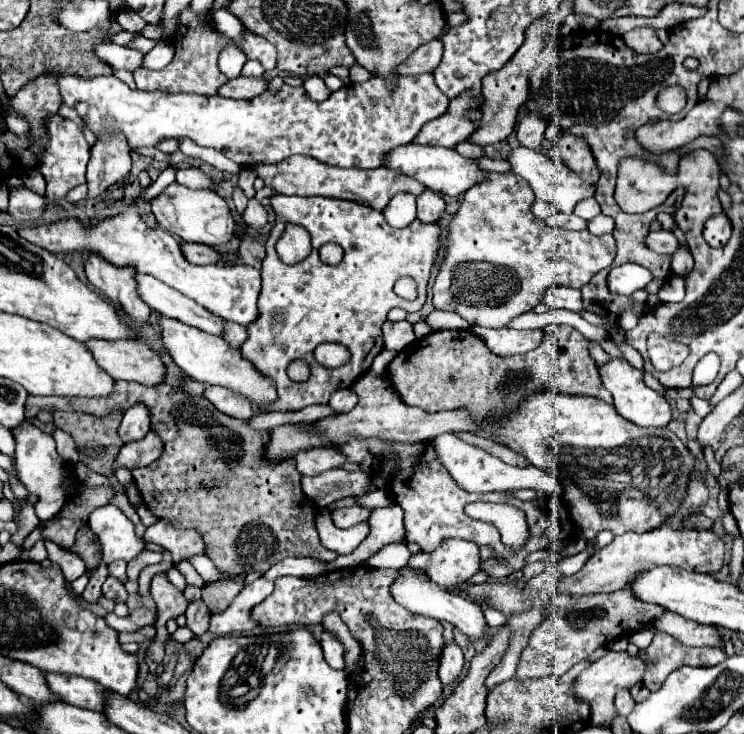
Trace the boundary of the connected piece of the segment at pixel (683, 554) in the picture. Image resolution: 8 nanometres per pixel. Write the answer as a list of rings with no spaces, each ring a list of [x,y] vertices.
[[[695,472],[693,482],[689,484],[689,496],[685,498],[685,504],[667,520],[661,528],[651,530],[647,534],[623,534],[615,536],[615,540],[599,550],[595,556],[591,556],[585,566],[571,576],[563,576],[557,584],[557,592],[565,596],[585,596],[585,594],[597,594],[597,592],[615,592],[629,584],[629,580],[643,570],[649,570],[653,566],[679,566],[693,572],[717,572],[723,566],[723,540],[713,534],[711,530],[681,530],[681,518],[687,514],[697,512],[701,504],[707,502],[707,488],[703,482],[699,482],[699,476]]]

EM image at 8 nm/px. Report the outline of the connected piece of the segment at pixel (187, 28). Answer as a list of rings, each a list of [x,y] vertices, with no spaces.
[[[187,8],[177,24],[177,32],[171,40],[175,46],[175,56],[173,60],[163,68],[163,70],[147,70],[139,68],[133,72],[137,88],[139,90],[165,90],[171,94],[181,94],[181,92],[193,92],[201,96],[213,96],[221,84],[227,82],[227,76],[219,72],[217,68],[217,54],[219,50],[231,42],[231,38],[219,34],[213,28],[203,28],[197,20],[197,16]]]

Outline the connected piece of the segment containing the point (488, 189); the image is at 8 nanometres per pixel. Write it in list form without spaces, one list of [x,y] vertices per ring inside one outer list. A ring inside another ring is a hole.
[[[483,172],[483,180],[465,192],[463,204],[451,220],[445,262],[433,284],[435,310],[451,310],[465,318],[469,324],[499,330],[519,314],[525,314],[543,302],[547,288],[555,284],[581,288],[599,270],[613,264],[615,240],[611,234],[593,236],[589,230],[573,232],[553,228],[545,220],[535,218],[531,212],[533,202],[535,196],[525,178],[513,172]]]

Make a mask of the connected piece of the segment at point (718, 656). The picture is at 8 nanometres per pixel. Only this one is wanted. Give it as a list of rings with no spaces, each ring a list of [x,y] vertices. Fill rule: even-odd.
[[[657,632],[651,646],[641,650],[641,656],[651,660],[651,666],[647,668],[645,680],[643,680],[643,684],[651,692],[659,690],[661,684],[665,682],[665,678],[681,666],[687,666],[687,664],[689,666],[713,666],[727,658],[721,648],[685,646],[683,642],[679,642],[677,638],[665,634],[665,632]]]

